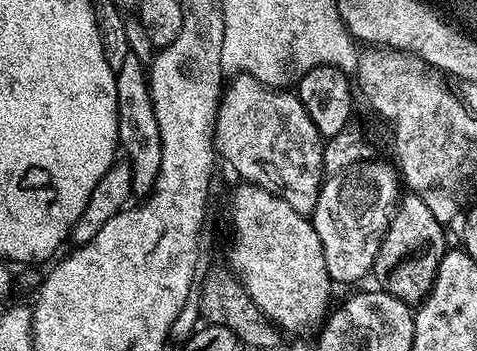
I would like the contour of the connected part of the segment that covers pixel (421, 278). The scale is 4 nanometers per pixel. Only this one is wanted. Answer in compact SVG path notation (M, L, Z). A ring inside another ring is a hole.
M407 191L400 196L395 206L395 214L391 217L389 227L381 239L381 247L377 251L373 278L382 292L401 299L412 307L418 306L431 294L435 282L438 265L449 250L447 237L443 234L444 222L433 219L433 211L421 203L419 196Z

